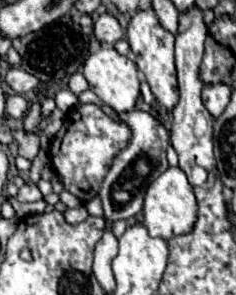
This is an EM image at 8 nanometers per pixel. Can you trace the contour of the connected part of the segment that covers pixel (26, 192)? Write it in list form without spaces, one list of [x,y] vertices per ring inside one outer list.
[[[25,184],[25,186],[19,188],[17,200],[19,202],[37,202],[37,200],[41,200],[41,192],[35,184]]]

